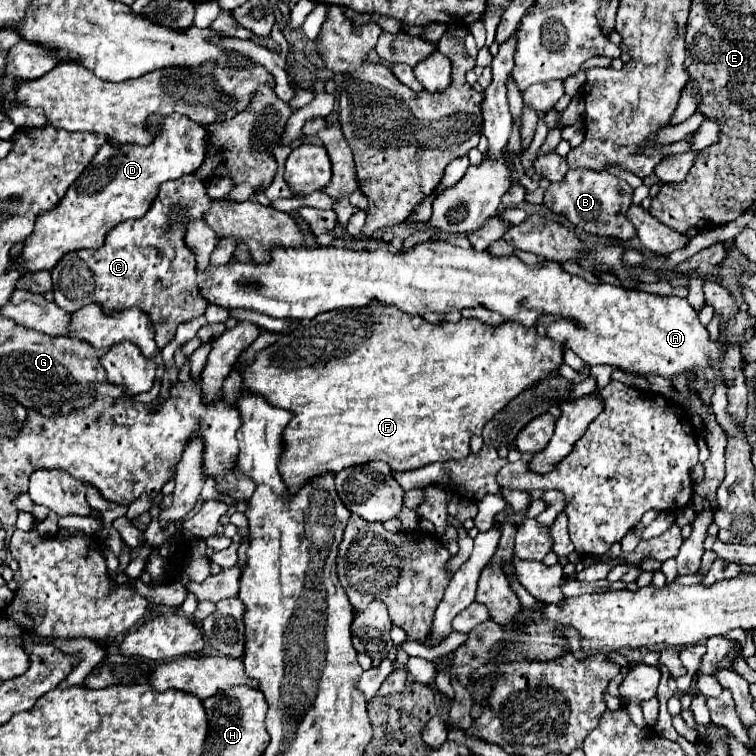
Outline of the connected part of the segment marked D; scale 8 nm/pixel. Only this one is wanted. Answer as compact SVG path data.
M172 114L167 117L150 116L148 128L150 126L160 126L152 144L104 144L80 178L70 186L64 200L54 210L38 216L36 230L24 242L24 262L20 264L12 260L20 272L52 270L66 252L104 246L108 230L124 220L142 218L148 212L162 182L192 174L192 170L202 164L206 152L206 130L200 124L186 116Z

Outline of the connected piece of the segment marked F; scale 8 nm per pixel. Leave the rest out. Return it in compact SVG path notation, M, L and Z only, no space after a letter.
M368 306L368 310L330 310L320 314L318 318L312 318L310 322L304 320L300 326L296 326L292 332L280 336L278 342L264 348L256 362L242 368L244 372L244 390L254 390L258 394L264 394L272 406L292 410L294 418L284 430L284 458L280 462L280 474L284 482L288 482L288 490L296 492L302 484L306 484L312 476L324 474L324 472L338 472L344 466L354 464L366 464L372 460L384 460L390 464L392 472L404 472L404 470L416 470L420 466L432 464L432 462L448 462L448 460L462 460L470 454L470 438L482 434L484 426L512 400L516 394L522 394L528 390L528 386L534 386L538 380L550 378L558 374L558 368L564 364L564 344L556 342L548 336L538 336L536 326L526 328L518 322L502 322L498 326L488 326L476 318L460 318L456 324L452 322L440 322L432 324L424 320L422 316L410 316L402 310L396 310L396 306Z

